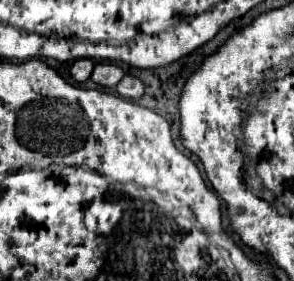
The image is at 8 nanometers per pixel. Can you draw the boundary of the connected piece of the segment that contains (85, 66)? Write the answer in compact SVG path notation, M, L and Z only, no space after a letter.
M81 58L81 60L75 60L73 66L71 66L71 76L77 80L77 82L85 82L89 76L91 76L91 70L93 70L95 62L89 60L89 58Z

